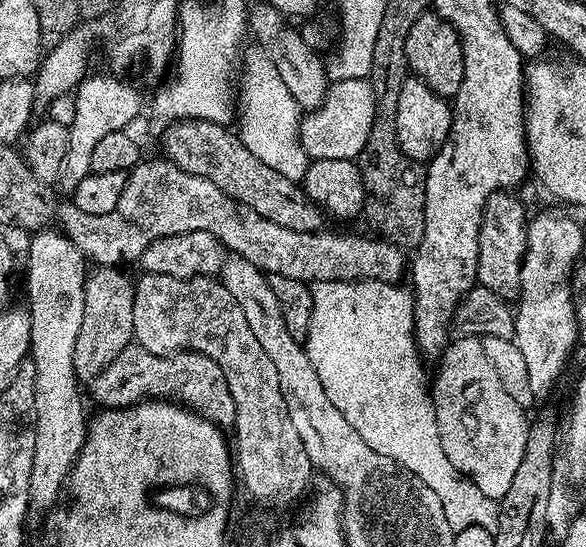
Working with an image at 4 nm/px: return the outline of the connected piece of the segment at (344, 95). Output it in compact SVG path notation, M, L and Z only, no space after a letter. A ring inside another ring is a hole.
M339 79L327 88L320 107L308 110L299 124L299 144L308 160L354 159L365 149L375 120L375 94L367 79Z

